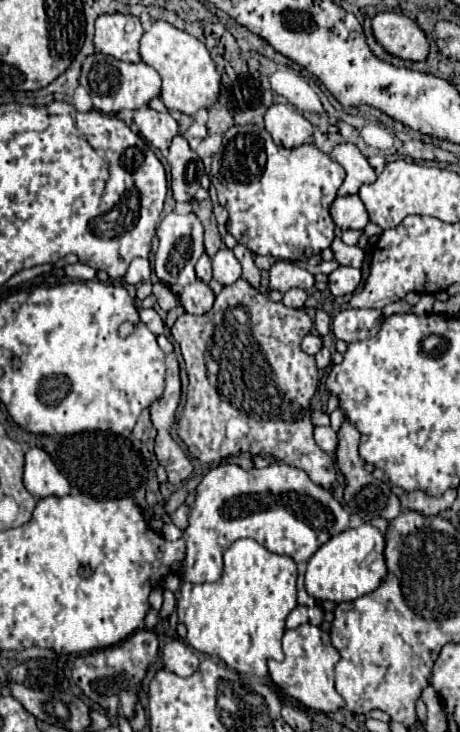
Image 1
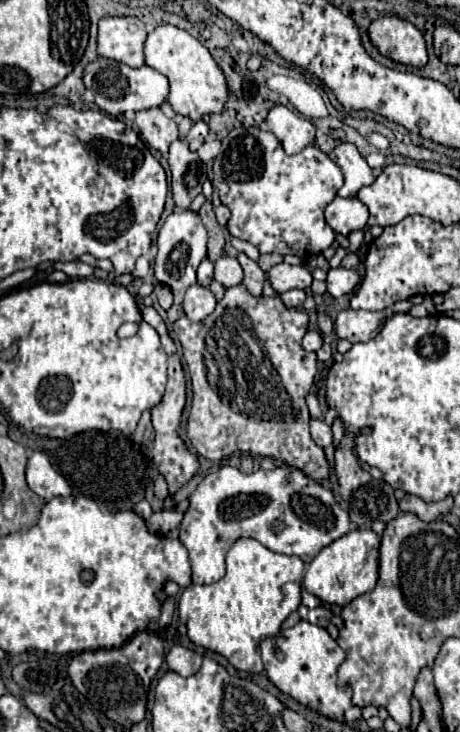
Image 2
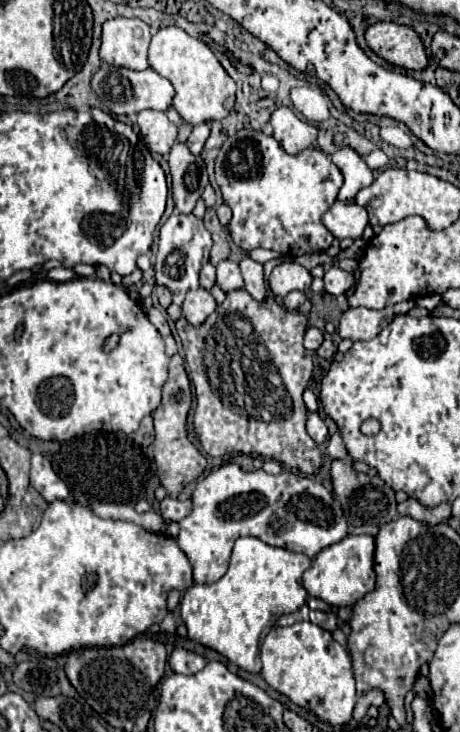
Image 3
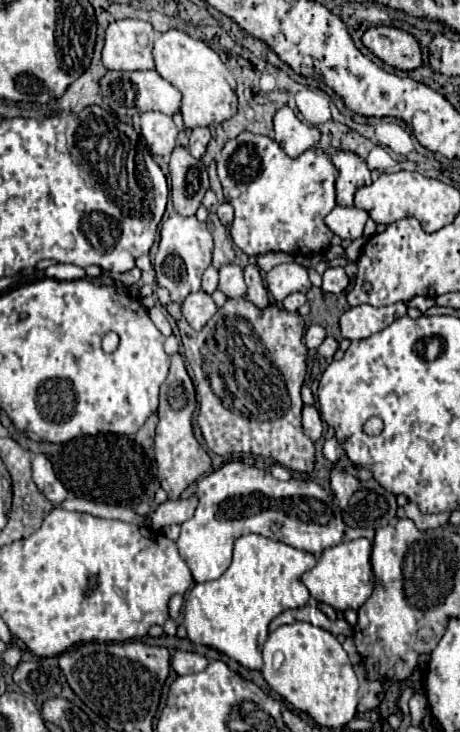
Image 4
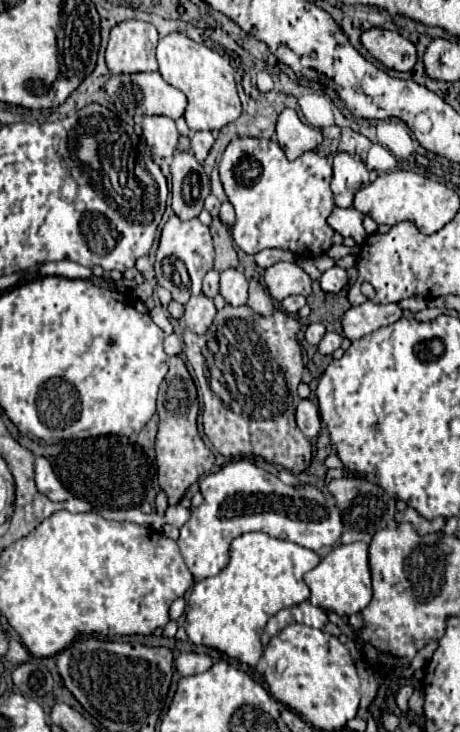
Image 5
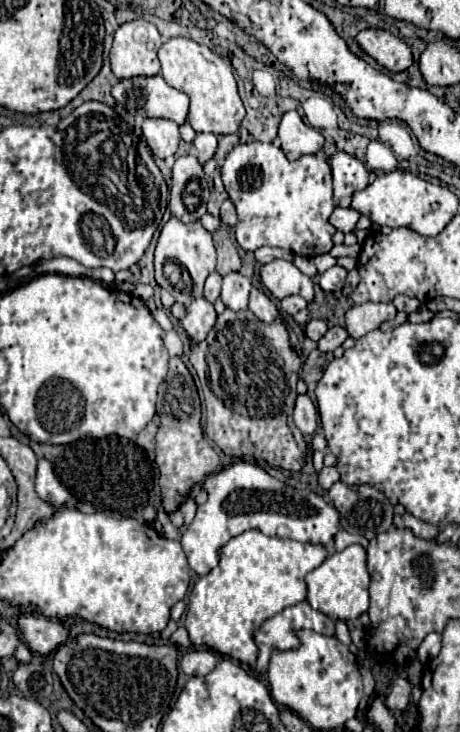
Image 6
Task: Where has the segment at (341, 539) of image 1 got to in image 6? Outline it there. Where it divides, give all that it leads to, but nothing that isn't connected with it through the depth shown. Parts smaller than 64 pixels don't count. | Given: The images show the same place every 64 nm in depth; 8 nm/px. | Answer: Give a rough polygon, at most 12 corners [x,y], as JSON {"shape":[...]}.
{"shape":[[352,544],[306,576],[306,600],[332,620],[368,610],[366,550]]}

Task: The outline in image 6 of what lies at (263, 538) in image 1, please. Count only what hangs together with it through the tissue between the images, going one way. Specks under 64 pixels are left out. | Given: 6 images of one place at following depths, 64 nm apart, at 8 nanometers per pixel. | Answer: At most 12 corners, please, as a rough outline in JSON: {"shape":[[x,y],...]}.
{"shape":[[248,462],[210,474],[180,538],[200,576],[252,528],[330,544],[338,512]]}

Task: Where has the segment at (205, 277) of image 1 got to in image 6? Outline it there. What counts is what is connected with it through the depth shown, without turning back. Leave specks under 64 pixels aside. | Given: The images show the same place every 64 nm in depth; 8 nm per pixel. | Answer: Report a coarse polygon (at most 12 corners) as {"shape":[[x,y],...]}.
{"shape":[[212,272],[206,278],[204,298],[216,302],[222,288],[222,276]]}

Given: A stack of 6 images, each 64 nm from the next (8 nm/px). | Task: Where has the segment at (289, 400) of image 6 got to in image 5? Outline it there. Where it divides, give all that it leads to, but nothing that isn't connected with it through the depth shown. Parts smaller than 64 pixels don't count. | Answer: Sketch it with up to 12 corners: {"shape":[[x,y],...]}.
{"shape":[[226,304],[184,330],[204,434],[300,474],[300,324]]}

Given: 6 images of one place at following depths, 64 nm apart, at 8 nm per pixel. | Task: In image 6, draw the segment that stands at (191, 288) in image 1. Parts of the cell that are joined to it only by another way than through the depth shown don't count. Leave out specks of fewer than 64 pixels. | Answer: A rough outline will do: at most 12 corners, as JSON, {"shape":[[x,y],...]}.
{"shape":[[206,298],[186,308],[180,322],[192,342],[202,342],[216,324]]}

